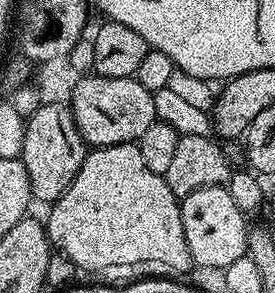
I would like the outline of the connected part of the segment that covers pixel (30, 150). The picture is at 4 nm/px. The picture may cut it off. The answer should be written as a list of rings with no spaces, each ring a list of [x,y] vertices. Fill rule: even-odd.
[[[42,103],[35,113],[26,117],[23,130],[21,159],[29,174],[29,186],[36,201],[54,202],[69,190],[81,162],[85,162],[89,145],[77,130],[70,107],[66,103]]]

